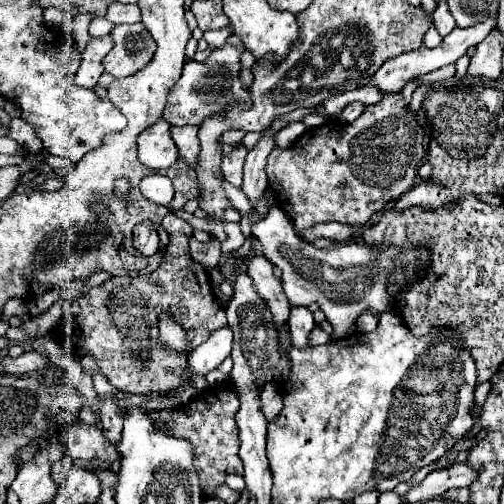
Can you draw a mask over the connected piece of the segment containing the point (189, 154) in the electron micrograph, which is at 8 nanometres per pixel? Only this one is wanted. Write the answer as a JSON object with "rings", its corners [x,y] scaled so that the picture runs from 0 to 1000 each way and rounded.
{"rings":[[[365,248],[365,252],[341,252],[341,276],[357,300],[357,312],[365,312],[377,327],[389,323],[397,284],[393,284],[393,252],[385,248]]]}

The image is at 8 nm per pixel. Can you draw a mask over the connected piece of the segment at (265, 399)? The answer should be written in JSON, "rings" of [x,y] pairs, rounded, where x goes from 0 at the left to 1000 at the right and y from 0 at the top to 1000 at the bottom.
{"rings":[[[528,760],[524,772],[520,772],[516,792],[520,792],[520,812],[524,812],[532,835],[540,835],[560,812],[560,776],[556,776],[556,768],[548,760]]]}

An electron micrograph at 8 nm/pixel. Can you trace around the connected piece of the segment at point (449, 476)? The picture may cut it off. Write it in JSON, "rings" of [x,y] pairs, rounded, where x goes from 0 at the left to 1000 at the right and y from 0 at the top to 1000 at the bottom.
{"rings":[[[901,919],[885,931],[857,935],[845,942],[845,950],[833,962],[821,962],[817,974],[810,974],[798,986],[798,998],[833,998],[849,994],[857,986],[881,982],[889,970],[905,966],[933,966],[948,950],[948,935],[933,927],[929,919]]]}

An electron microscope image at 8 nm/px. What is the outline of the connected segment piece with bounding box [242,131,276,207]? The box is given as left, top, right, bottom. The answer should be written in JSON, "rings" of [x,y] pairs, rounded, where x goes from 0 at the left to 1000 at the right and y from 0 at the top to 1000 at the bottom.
{"rings":[[[540,260],[528,264],[508,284],[508,292],[500,300],[492,300],[492,312],[488,312],[488,323],[484,323],[484,367],[480,367],[480,379],[500,399],[500,411],[512,407],[520,383],[532,371],[532,355],[528,355],[524,327],[528,327],[528,312],[548,292],[540,268],[544,268]]]}

